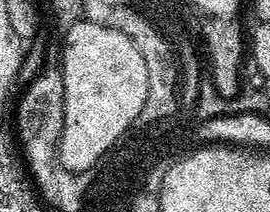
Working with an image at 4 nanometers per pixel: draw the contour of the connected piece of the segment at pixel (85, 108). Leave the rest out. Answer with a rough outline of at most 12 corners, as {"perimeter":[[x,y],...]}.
{"perimeter":[[76,21],[60,150],[80,171],[142,102],[142,53]]}

